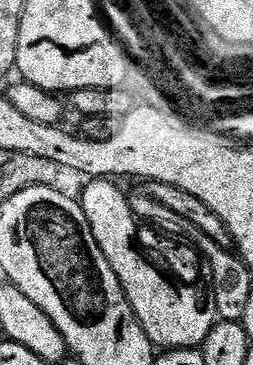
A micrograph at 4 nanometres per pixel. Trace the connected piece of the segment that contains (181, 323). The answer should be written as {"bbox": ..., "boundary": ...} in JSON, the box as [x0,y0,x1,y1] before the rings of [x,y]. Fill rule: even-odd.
{"bbox":[79,178,219,348],"boundary":[[[90,178],[79,200],[95,233],[95,241],[99,241],[99,249],[103,249],[103,257],[107,257],[115,277],[119,277],[119,285],[154,348],[200,348],[219,321],[214,296],[198,291],[177,291],[177,287],[169,287],[153,267],[145,267],[145,263],[137,259],[133,246],[139,241],[139,218],[133,212],[130,196],[125,196],[115,184],[113,179]]]}

